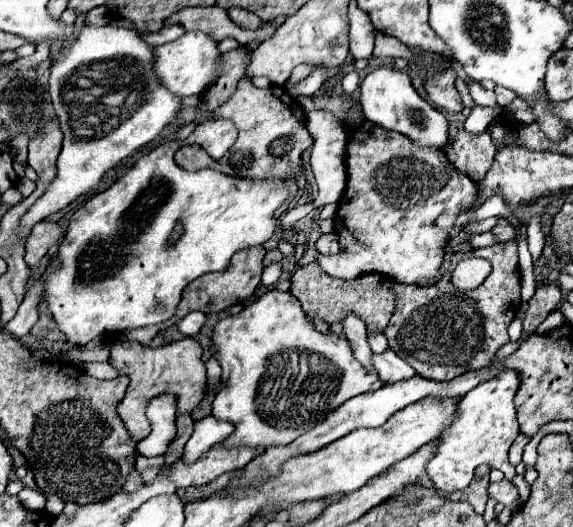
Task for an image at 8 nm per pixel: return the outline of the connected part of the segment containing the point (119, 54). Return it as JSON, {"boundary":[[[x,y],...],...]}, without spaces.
{"boundary":[[[84,25],[70,43],[66,57],[56,55],[50,67],[50,97],[64,131],[58,173],[20,219],[18,237],[28,235],[36,223],[90,193],[108,169],[158,137],[180,111],[180,99],[160,85],[154,75],[152,47],[134,31],[112,25]]]}

